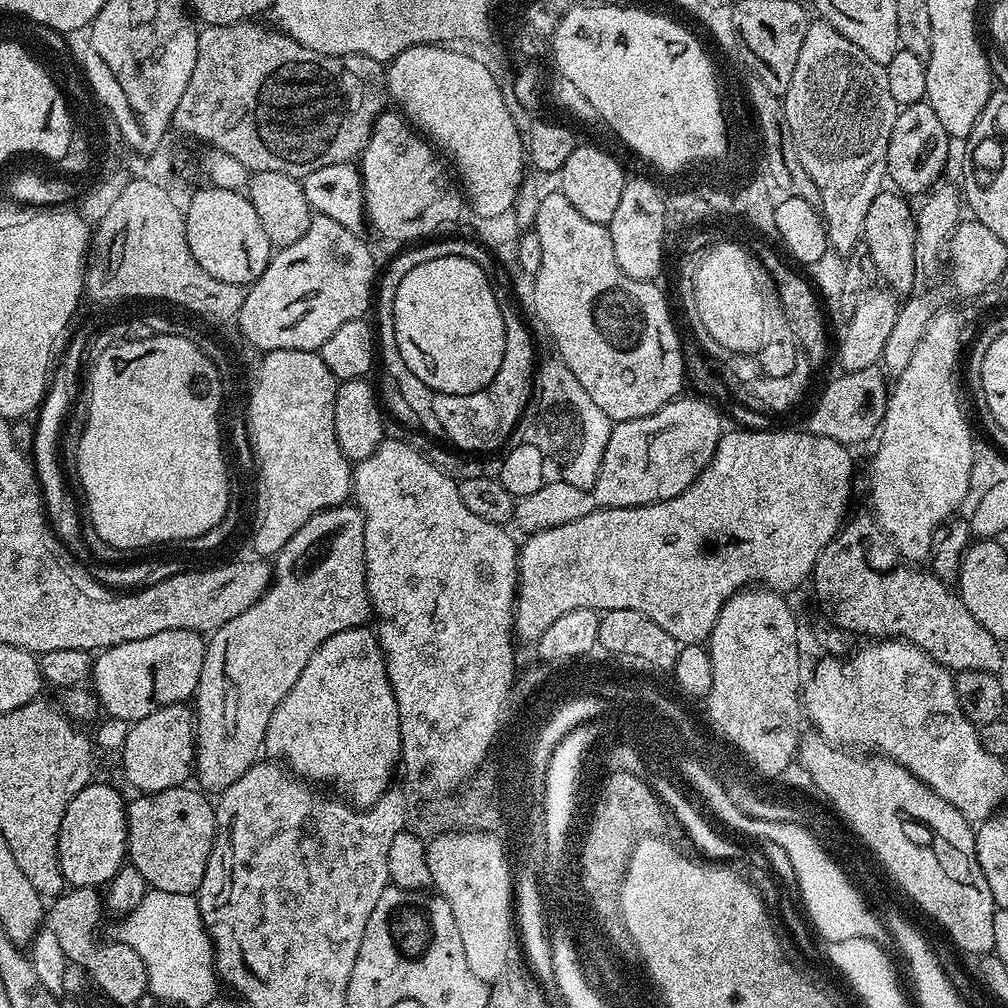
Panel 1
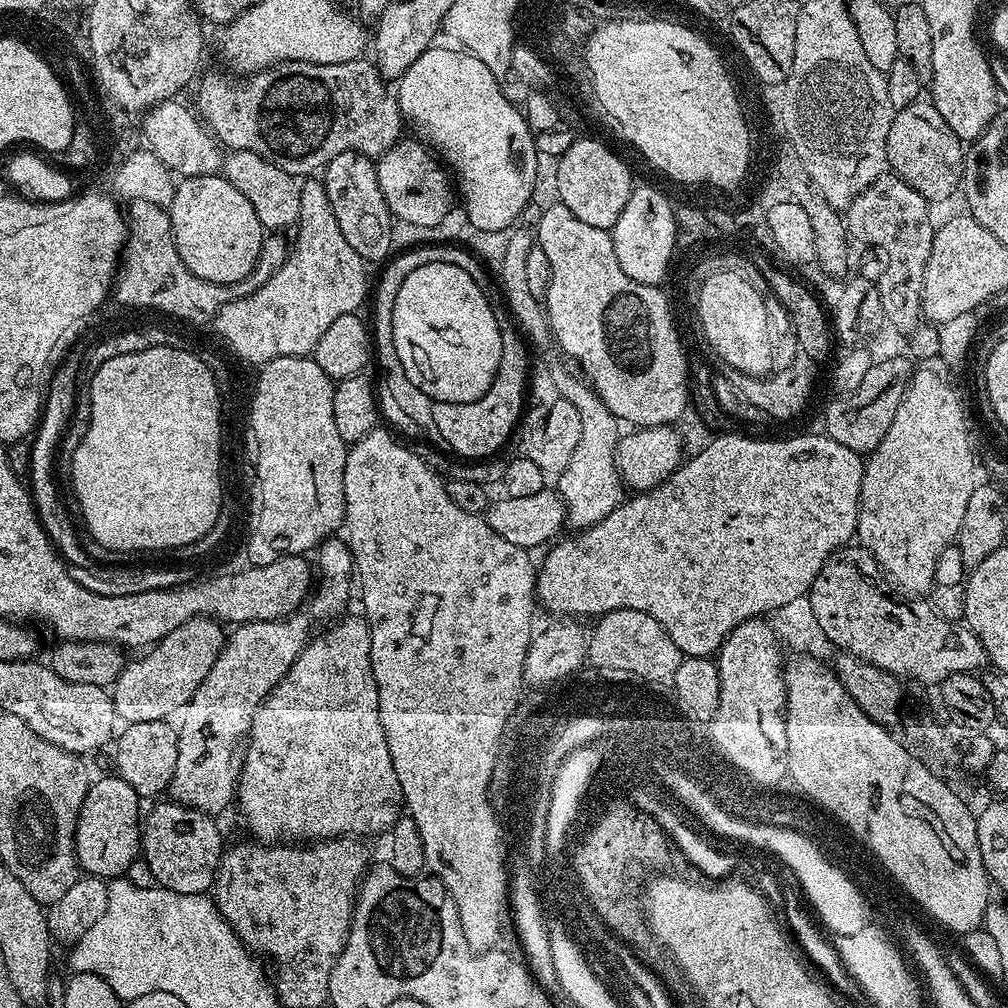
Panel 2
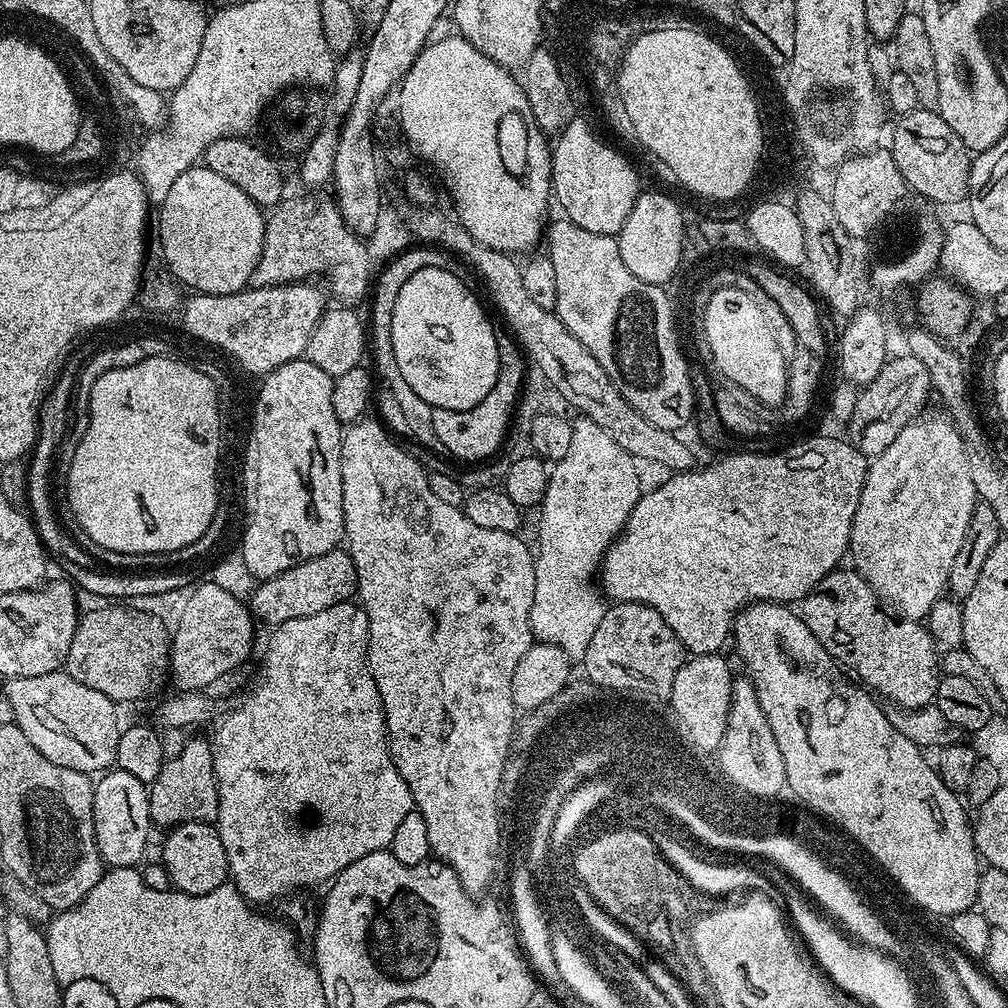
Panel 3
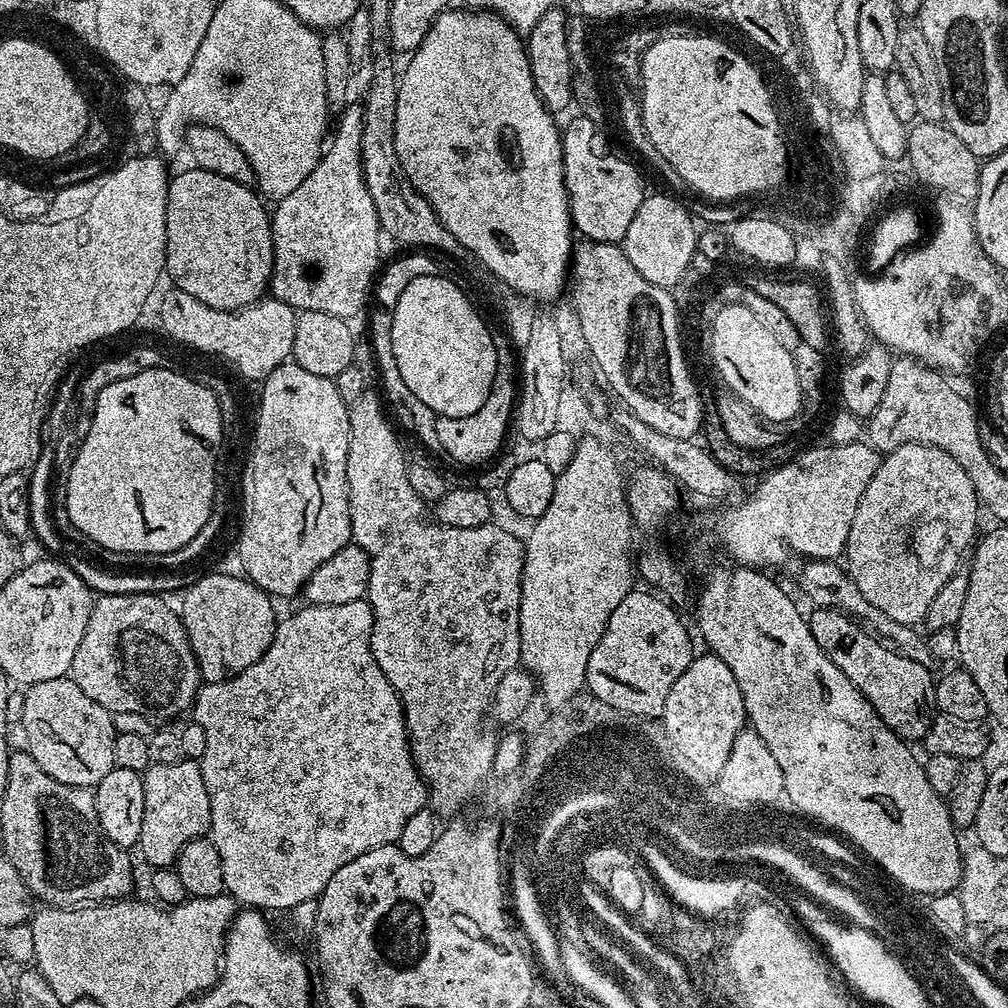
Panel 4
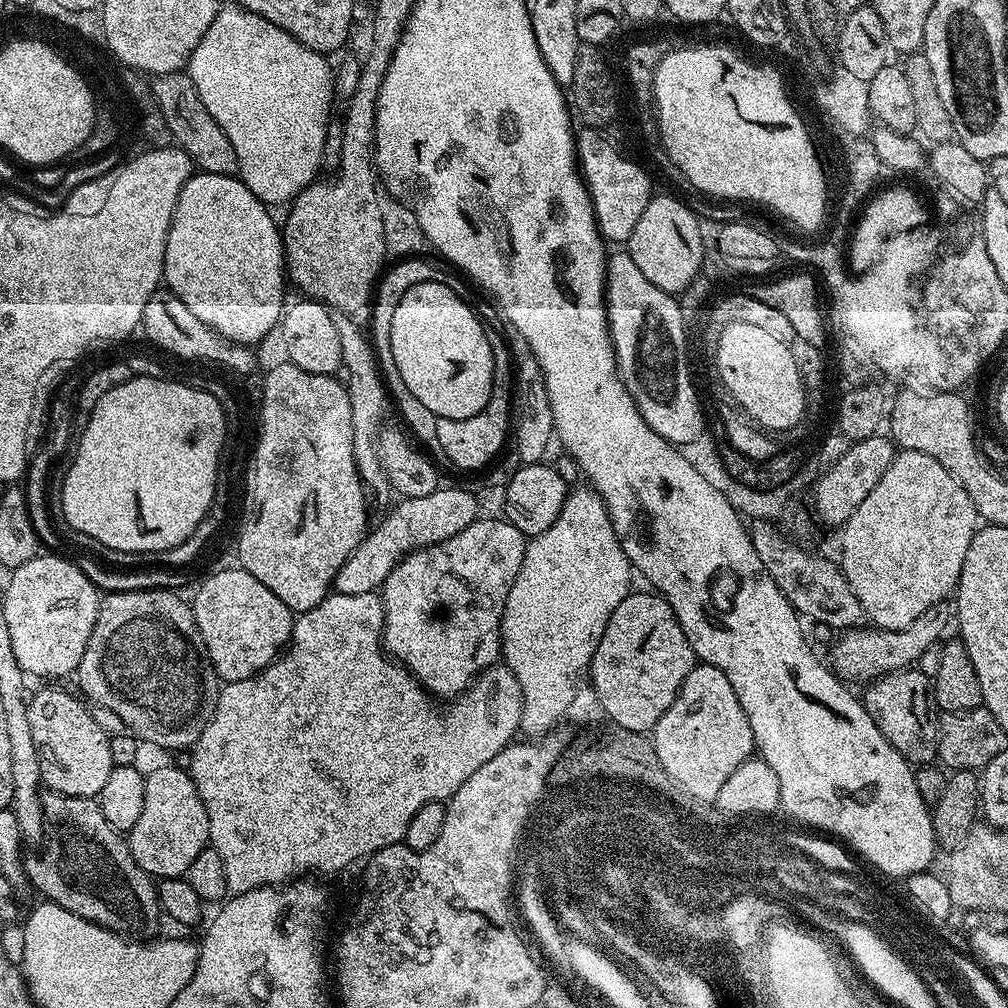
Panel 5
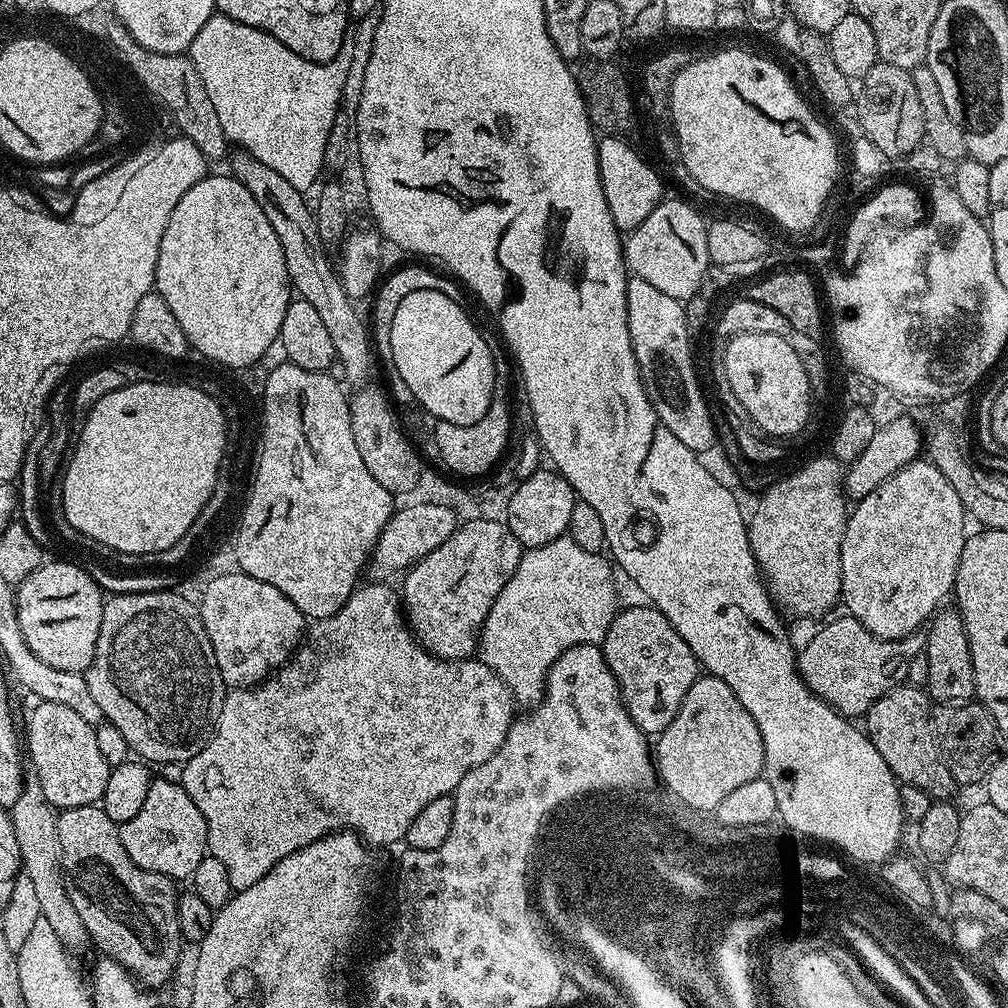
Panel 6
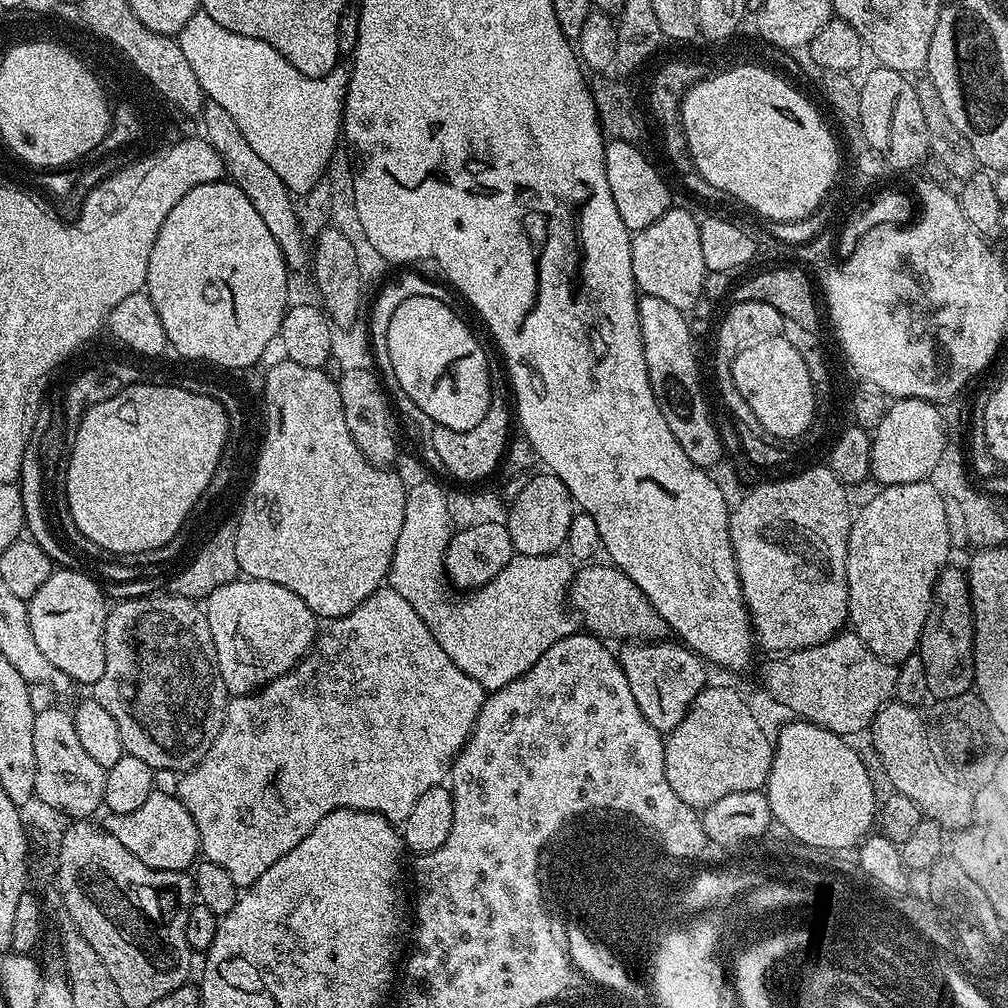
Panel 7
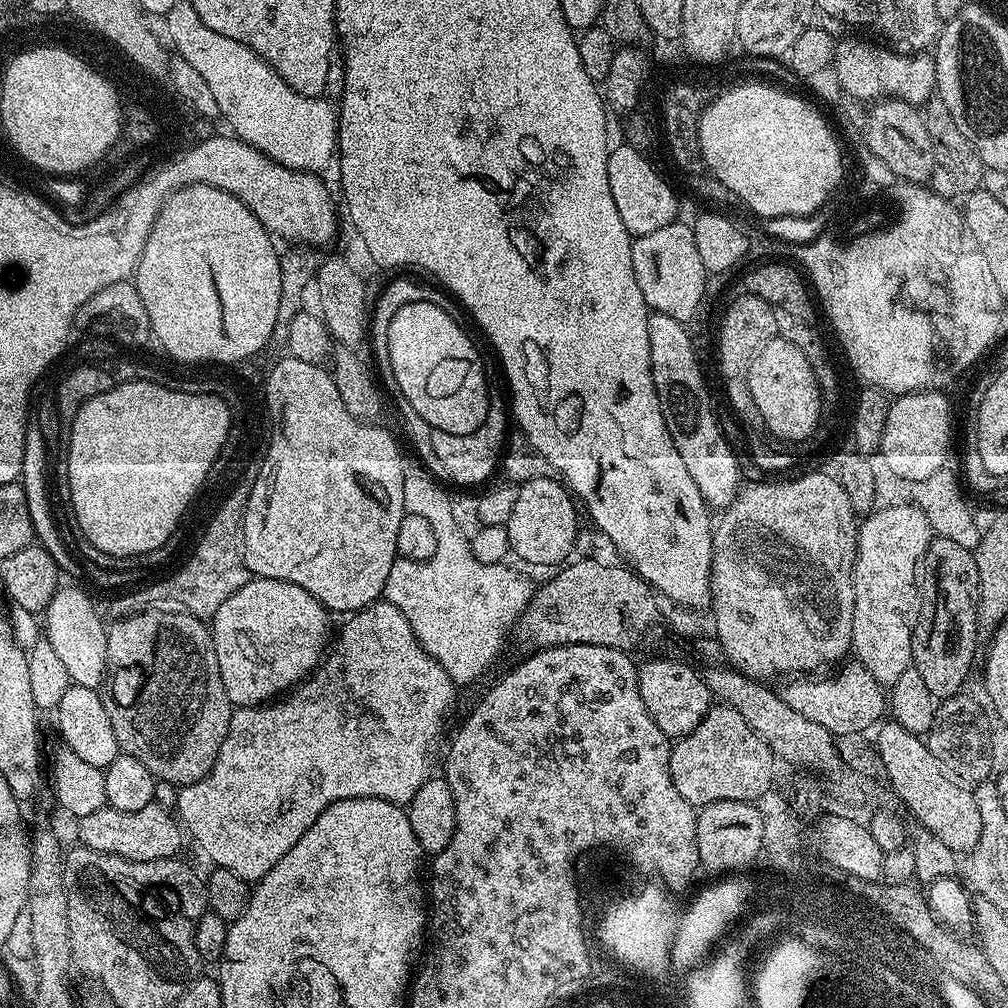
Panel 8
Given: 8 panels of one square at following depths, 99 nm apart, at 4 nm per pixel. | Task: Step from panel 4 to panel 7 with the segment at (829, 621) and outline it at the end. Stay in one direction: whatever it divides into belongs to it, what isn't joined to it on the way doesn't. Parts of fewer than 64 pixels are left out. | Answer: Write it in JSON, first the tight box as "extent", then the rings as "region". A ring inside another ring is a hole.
{"extent":[870,702,973,830],"region":[[[889,702],[880,707],[870,729],[875,759],[884,767],[892,783],[891,791],[906,794],[906,798],[918,806],[921,817],[933,820],[945,830],[965,828],[972,821],[973,789],[959,784],[932,752],[928,725],[920,711],[919,707],[899,702]]]}

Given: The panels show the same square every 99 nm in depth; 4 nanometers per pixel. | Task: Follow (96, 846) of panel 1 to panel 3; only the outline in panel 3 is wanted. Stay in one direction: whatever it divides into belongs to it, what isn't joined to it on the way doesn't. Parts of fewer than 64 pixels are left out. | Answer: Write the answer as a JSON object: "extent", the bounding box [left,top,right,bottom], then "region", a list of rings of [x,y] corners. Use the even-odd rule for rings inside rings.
{"extent":[92,770,154,868],"region":[[[109,770],[95,781],[95,786],[92,817],[100,857],[108,868],[131,868],[139,865],[145,859],[144,847],[148,844],[148,835],[154,832],[148,801],[149,785],[134,778],[134,774]]]}

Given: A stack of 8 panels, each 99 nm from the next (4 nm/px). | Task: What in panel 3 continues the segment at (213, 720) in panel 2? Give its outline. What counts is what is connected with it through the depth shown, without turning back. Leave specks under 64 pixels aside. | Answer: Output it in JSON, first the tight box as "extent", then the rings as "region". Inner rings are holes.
{"extent":[148,739,218,830],"region":[[[207,739],[192,740],[176,757],[165,759],[160,773],[148,790],[150,818],[157,829],[171,830],[178,824],[200,820],[215,824],[218,818],[218,761],[212,754],[212,745]]]}

